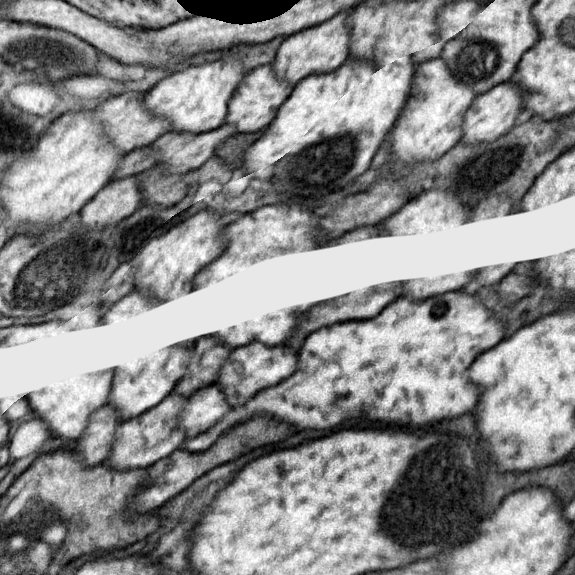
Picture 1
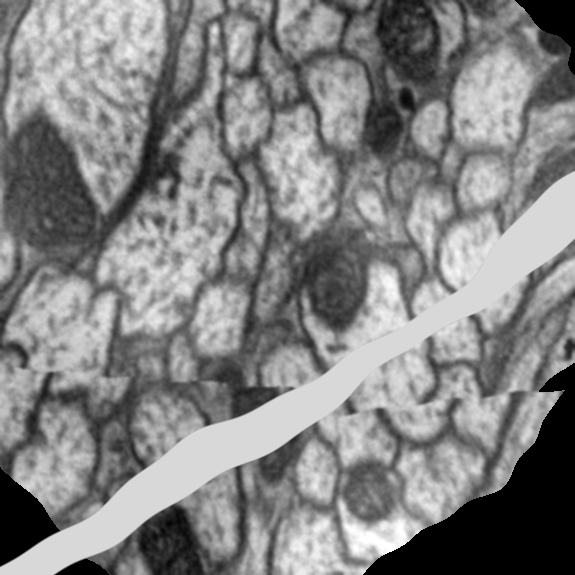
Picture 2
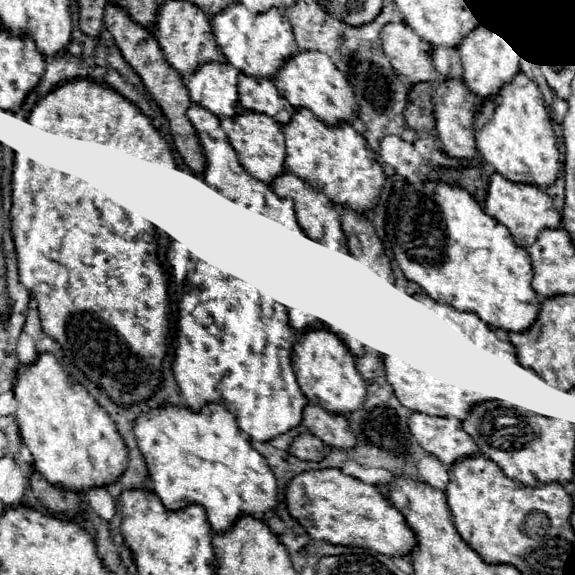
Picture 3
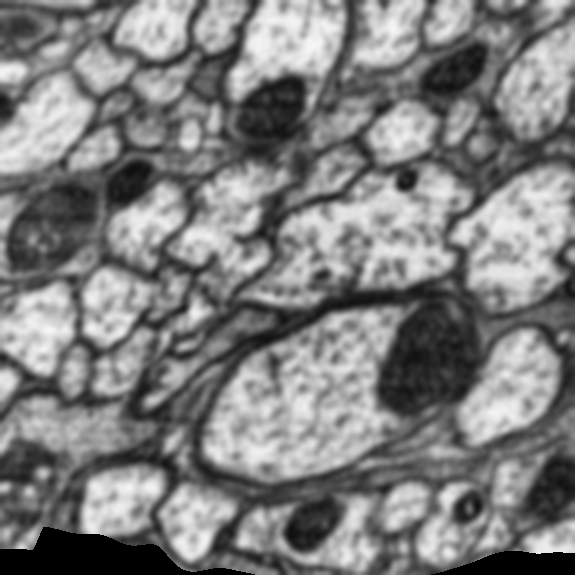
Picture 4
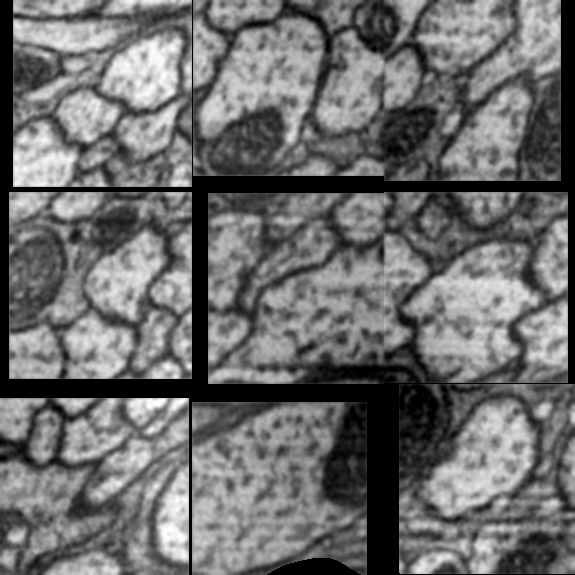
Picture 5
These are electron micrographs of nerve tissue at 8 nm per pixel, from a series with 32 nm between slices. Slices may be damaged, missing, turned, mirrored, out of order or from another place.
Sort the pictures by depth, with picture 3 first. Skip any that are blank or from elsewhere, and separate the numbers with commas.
3, 2, 5, 1, 4

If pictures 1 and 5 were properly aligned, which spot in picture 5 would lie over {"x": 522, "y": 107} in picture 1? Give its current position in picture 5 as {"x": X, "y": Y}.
{"x": 428, "y": 66}

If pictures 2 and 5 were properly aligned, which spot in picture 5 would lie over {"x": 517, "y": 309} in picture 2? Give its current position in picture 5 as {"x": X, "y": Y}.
{"x": 141, "y": 42}

